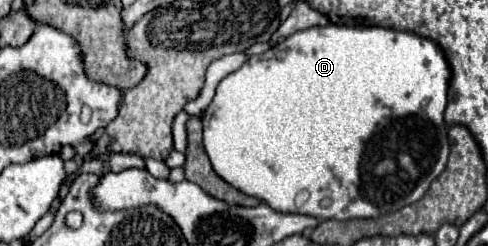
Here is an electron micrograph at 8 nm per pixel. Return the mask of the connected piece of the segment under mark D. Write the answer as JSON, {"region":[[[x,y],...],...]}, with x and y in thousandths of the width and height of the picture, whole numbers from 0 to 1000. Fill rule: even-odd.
{"region":[[[670,102],[670,110],[637,110],[629,126],[613,126],[596,150],[588,150],[580,175],[555,191],[551,207],[535,224],[514,224],[506,256],[469,297],[453,337],[445,346],[445,378],[432,411],[432,427],[416,451],[416,598],[428,630],[436,695],[465,736],[473,760],[498,776],[502,793],[527,801],[543,817],[555,850],[572,866],[617,866],[650,882],[654,898],[666,890],[756,890],[756,882],[781,882],[789,866],[805,866],[830,833],[842,833],[867,801],[875,760],[887,728],[895,728],[920,638],[920,565],[916,565],[916,516],[908,492],[908,459],[916,435],[916,354],[924,321],[924,280],[912,248],[912,224],[904,191],[883,167],[867,159],[863,142],[834,134],[834,126],[809,126],[809,118],[785,118],[785,110],[711,110],[711,102]],[[613,793],[625,793],[625,817],[613,817]]]}

